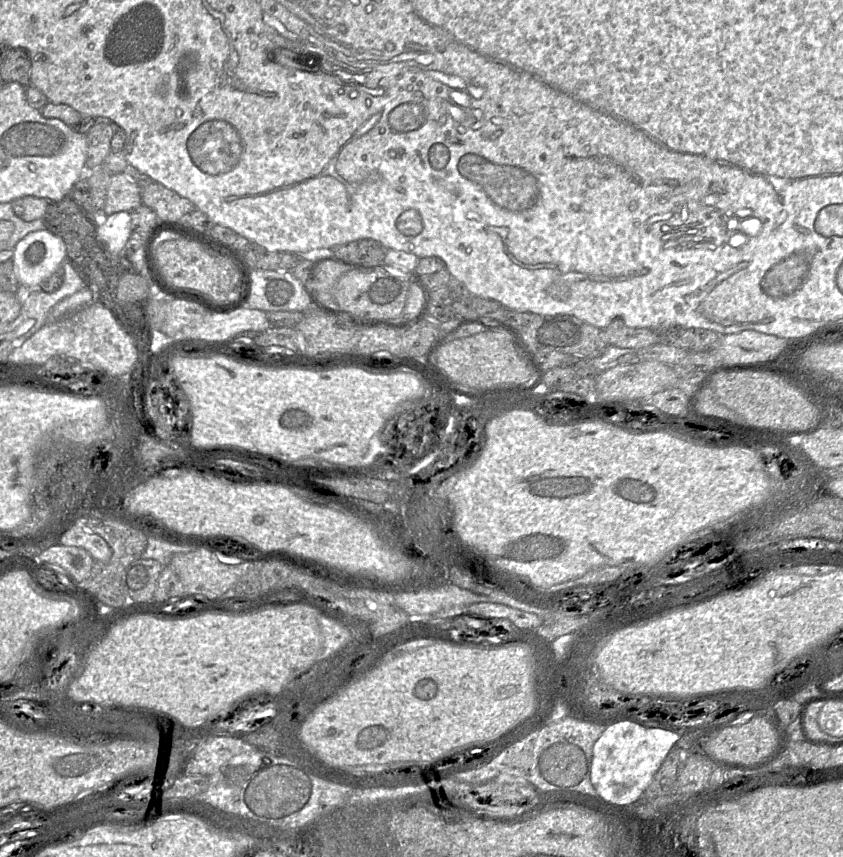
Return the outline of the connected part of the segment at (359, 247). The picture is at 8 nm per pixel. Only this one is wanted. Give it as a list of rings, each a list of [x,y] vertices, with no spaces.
[[[359,239],[330,249],[335,255],[357,266],[384,264],[388,248],[372,239]]]

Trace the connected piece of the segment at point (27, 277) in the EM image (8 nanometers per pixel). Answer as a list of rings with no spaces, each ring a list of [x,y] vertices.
[[[46,230],[33,231],[13,248],[14,273],[19,287],[37,288],[66,259],[64,241]]]

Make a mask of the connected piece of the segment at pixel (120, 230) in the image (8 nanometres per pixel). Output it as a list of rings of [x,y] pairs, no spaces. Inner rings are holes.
[[[117,212],[99,219],[98,234],[112,255],[123,250],[131,233],[130,212]]]

